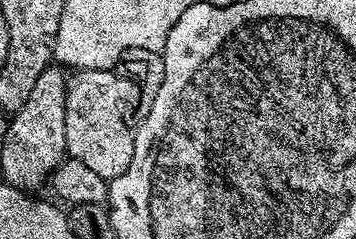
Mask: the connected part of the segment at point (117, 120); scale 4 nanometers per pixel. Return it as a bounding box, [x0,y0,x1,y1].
[63,70,135,180]

